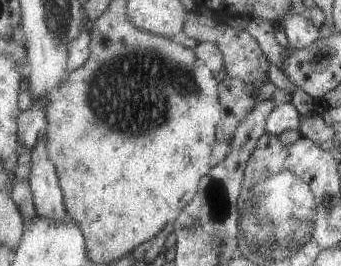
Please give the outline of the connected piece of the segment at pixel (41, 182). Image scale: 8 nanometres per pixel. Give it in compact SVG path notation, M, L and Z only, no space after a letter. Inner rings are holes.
M44 134L31 152L31 173L29 180L36 200L37 214L56 220L58 224L69 219L64 202L64 190L54 162L50 160L49 147Z

